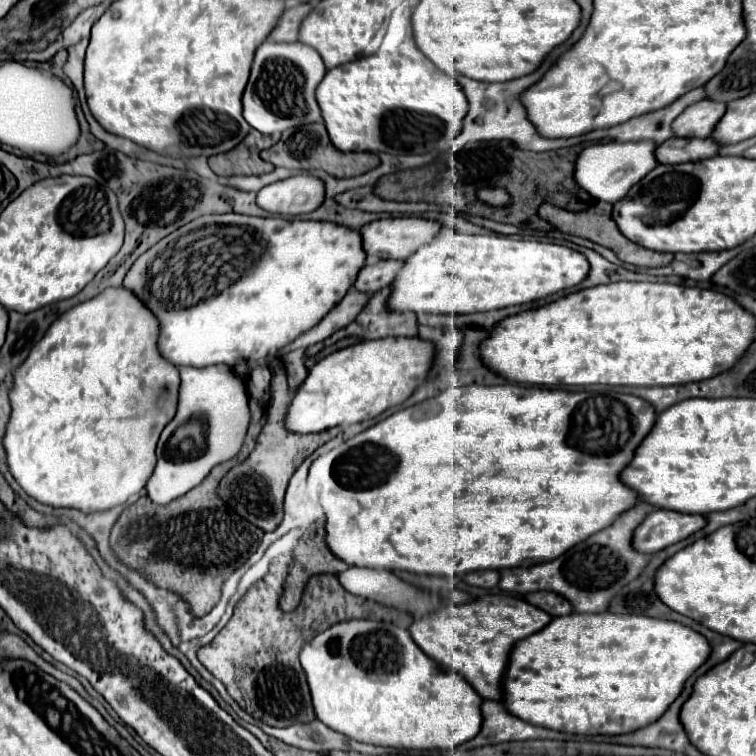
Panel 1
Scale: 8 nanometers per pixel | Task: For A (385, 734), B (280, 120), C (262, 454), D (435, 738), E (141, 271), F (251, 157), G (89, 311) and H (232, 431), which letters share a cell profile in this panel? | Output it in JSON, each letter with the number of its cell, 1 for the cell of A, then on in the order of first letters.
{"A":1,"B":2,"C":3,"D":1,"E":4,"F":5,"G":6,"H":7}

